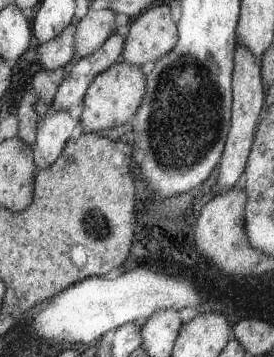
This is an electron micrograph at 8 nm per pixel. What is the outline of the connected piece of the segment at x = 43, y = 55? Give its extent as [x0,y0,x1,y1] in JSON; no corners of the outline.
[38,20,77,70]

